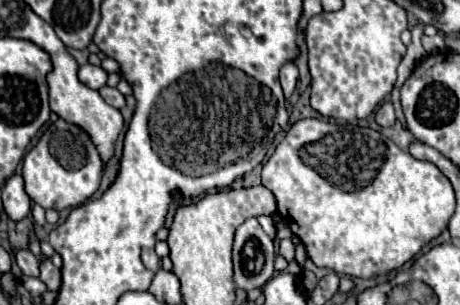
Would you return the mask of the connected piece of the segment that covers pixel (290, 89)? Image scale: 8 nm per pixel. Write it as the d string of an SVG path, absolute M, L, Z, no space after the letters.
M286 63L282 69L280 69L280 83L282 83L282 89L284 89L284 97L290 99L292 93L294 93L294 87L296 87L296 81L298 81L298 69L294 63Z

